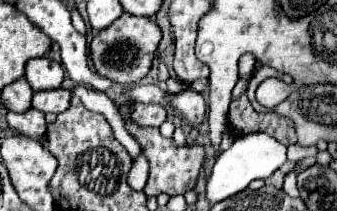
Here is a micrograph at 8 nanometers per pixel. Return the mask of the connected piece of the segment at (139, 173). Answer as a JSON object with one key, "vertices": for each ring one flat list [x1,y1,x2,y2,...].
{"vertices":[[145,154,137,156,133,160,133,166,131,166,131,172,129,172,129,178,127,178,127,184,135,190,143,190,145,182,147,182,147,176,149,176,149,160]]}

